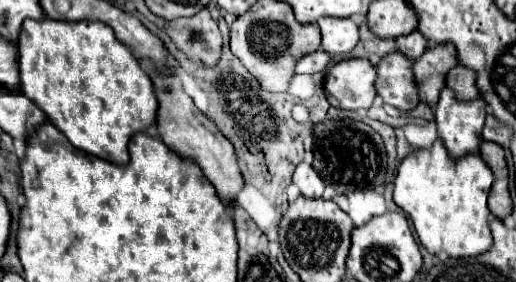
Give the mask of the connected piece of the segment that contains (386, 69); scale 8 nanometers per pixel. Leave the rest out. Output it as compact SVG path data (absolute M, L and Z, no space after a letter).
M390 53L378 63L376 91L384 103L400 111L412 111L418 105L418 87L414 83L412 61L402 53Z

